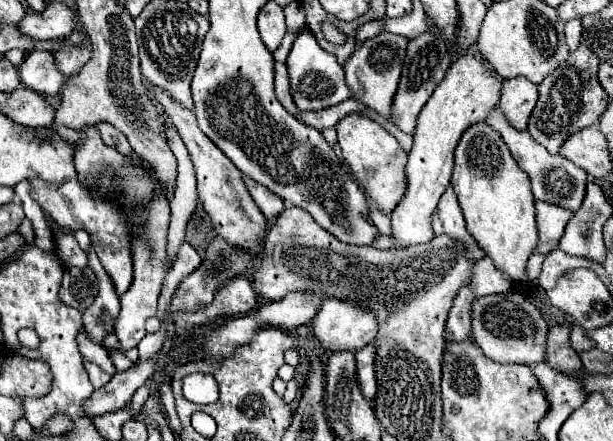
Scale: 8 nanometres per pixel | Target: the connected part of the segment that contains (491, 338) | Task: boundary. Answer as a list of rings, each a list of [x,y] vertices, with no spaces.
[[[519,292],[483,296],[473,304],[473,338],[481,346],[483,354],[495,362],[509,362],[509,364],[545,362],[547,332],[549,326],[543,320],[539,308]]]

